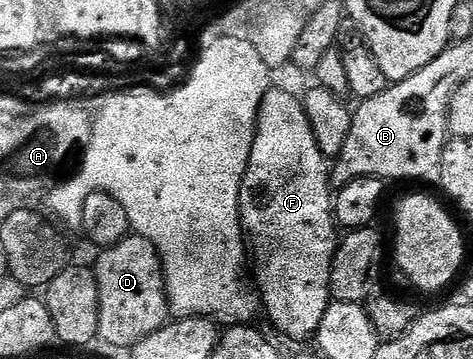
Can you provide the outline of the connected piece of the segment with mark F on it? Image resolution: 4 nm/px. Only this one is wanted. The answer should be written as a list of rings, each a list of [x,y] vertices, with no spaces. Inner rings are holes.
[[[269,89],[259,108],[255,144],[241,185],[241,225],[245,227],[248,245],[252,253],[253,250],[257,253],[257,262],[261,265],[259,298],[264,313],[266,310],[270,320],[289,338],[312,339],[331,301],[333,258],[337,255],[339,241],[339,227],[333,216],[334,197],[331,166],[323,152],[319,152],[304,101],[285,90]]]

